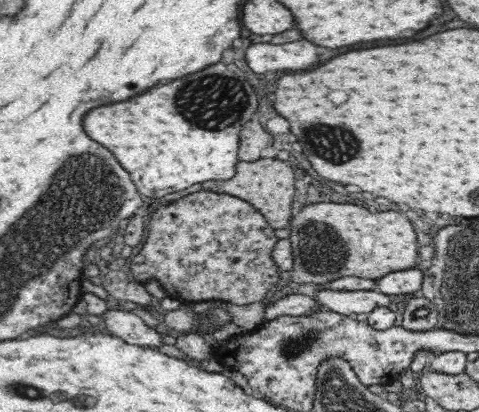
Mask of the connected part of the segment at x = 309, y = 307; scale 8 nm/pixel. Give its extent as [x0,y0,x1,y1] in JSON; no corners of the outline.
[264,293,324,322]

